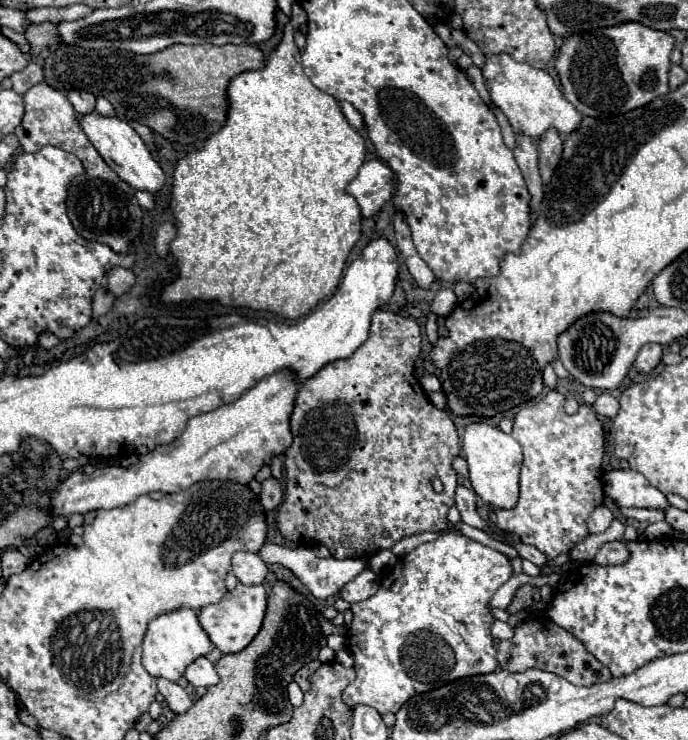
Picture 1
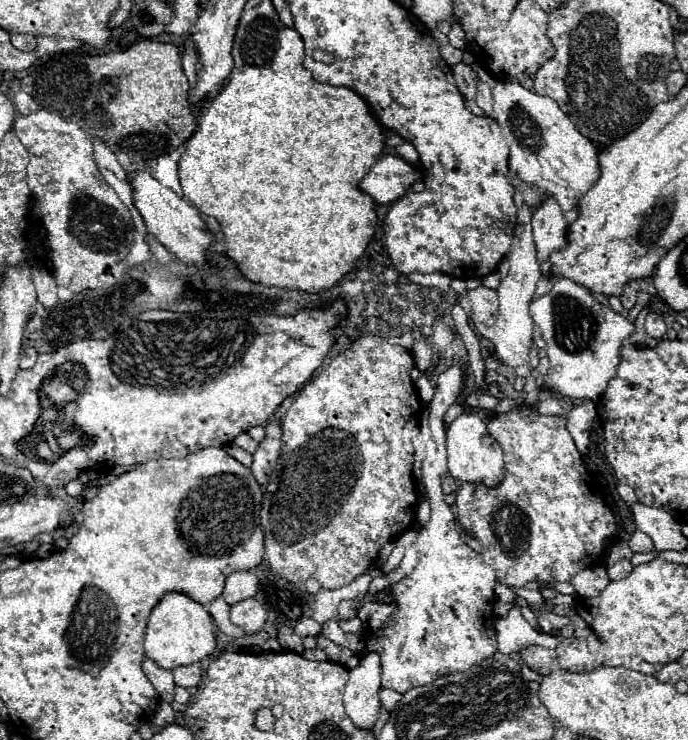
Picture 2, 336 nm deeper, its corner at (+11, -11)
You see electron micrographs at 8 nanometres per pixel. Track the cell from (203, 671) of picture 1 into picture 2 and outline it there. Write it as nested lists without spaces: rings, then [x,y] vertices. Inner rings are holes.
[[[191,664],[191,666],[183,666],[183,668],[173,670],[175,684],[181,688],[195,688],[201,680],[201,674],[203,674],[203,670],[199,668],[199,664]]]

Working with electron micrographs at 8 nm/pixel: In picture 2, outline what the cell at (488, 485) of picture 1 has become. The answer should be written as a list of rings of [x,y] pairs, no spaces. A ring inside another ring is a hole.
[[[461,414],[447,430],[447,458],[449,474],[463,484],[485,484],[489,488],[497,486],[505,478],[503,450],[499,442],[487,432],[485,422],[473,414]]]

